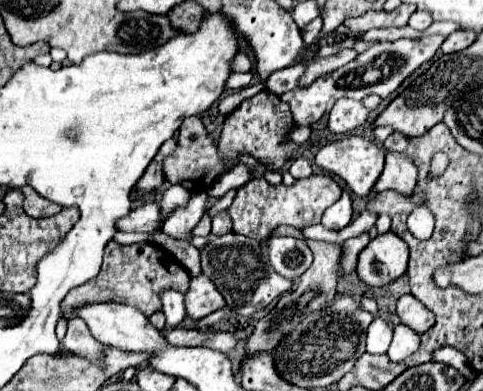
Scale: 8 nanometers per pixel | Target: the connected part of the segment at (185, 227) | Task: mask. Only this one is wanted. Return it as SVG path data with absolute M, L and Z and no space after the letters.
M195 193L187 207L175 209L175 213L165 221L161 231L175 241L191 241L193 239L191 231L207 211L207 201L209 201L207 193Z

